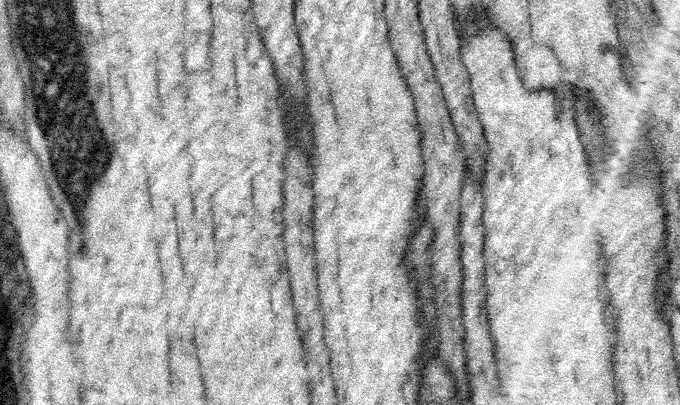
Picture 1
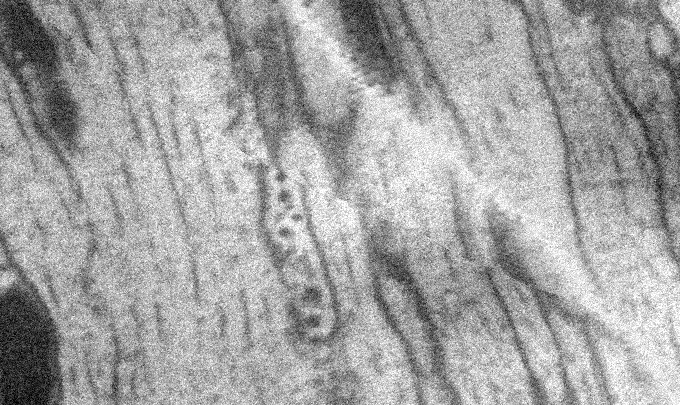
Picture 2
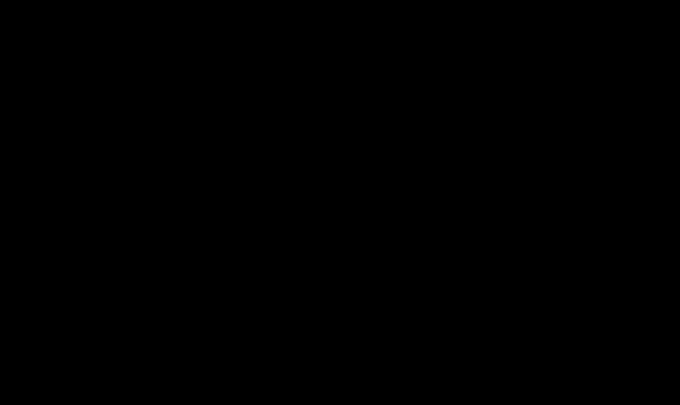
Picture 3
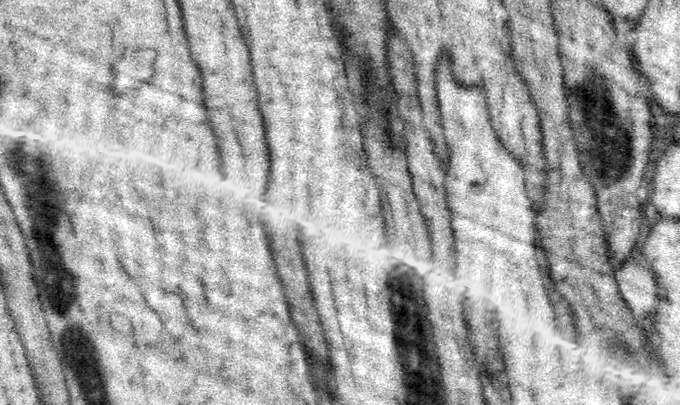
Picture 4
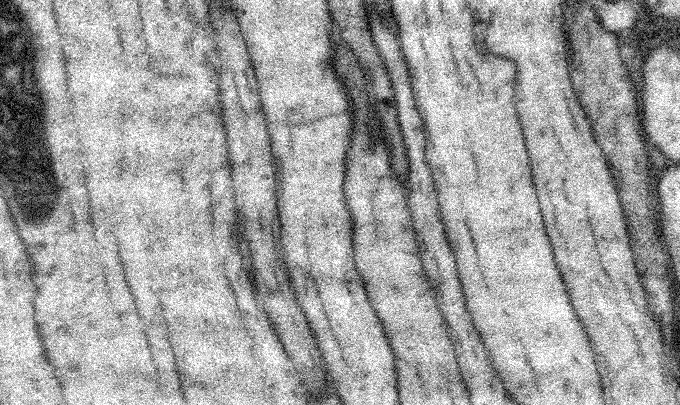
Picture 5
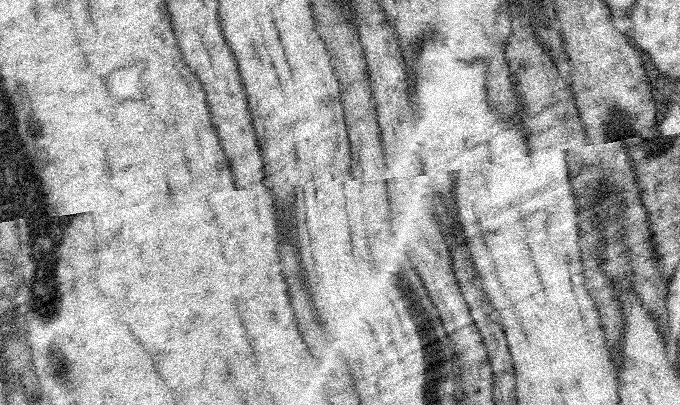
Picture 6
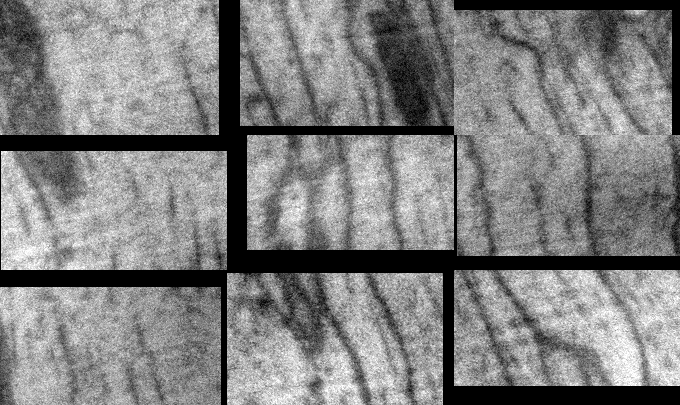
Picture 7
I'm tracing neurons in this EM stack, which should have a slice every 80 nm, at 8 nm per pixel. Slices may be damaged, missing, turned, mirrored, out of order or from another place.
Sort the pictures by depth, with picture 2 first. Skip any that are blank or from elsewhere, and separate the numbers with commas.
2, 7, 5, 1, 6, 4

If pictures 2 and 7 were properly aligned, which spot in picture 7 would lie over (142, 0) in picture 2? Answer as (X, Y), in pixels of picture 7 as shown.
(139, 7)

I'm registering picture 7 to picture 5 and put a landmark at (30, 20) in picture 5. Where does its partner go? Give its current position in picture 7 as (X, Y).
(41, 19)

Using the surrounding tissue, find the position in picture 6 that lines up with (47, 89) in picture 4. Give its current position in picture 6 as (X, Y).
(45, 101)

